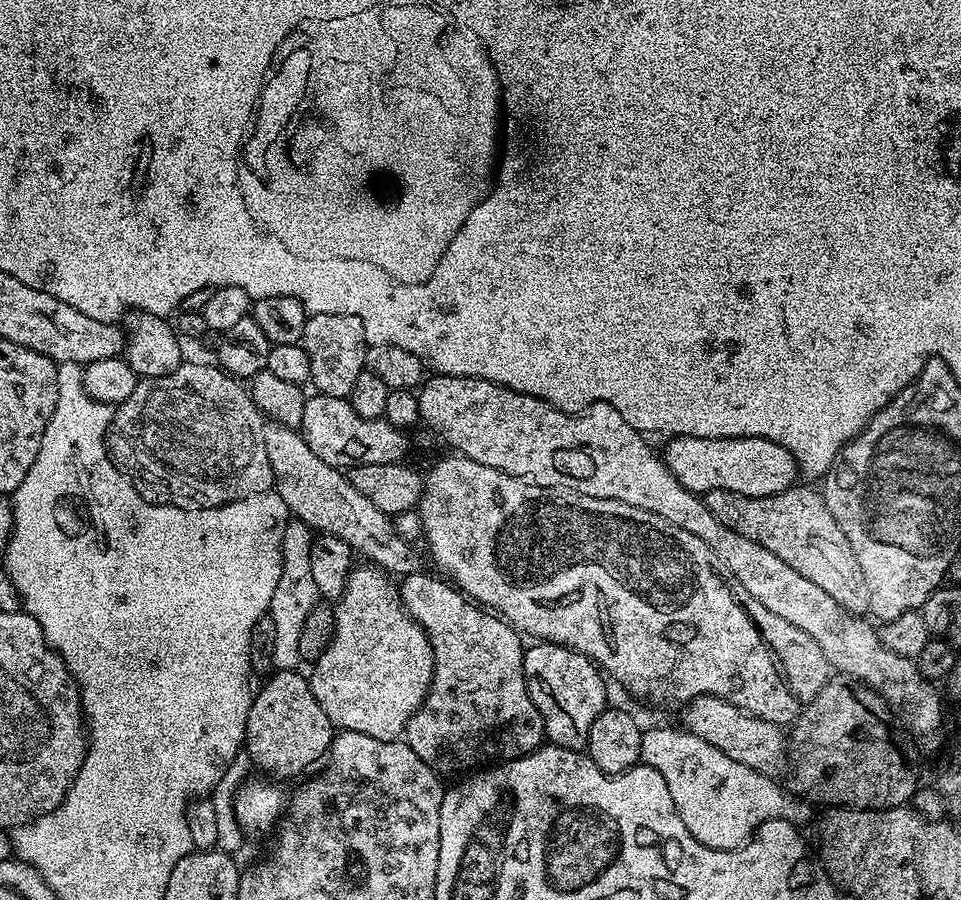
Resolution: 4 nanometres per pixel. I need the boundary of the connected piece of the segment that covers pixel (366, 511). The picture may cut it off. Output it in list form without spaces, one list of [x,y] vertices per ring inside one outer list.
[[[268,420],[264,424],[263,437],[274,490],[280,495],[282,502],[286,502],[289,513],[295,519],[302,521],[317,533],[342,538],[342,542],[346,542],[346,546],[350,546],[357,557],[365,556],[368,559],[365,561],[371,562],[375,567],[393,577],[403,578],[421,567],[415,550],[396,533],[396,528],[392,525],[395,523],[385,516],[382,510],[378,510],[378,506],[374,506],[374,502],[370,502],[370,498],[358,494],[358,490],[354,490],[354,486],[341,469],[322,462],[322,458],[318,458],[318,454],[314,454],[314,450],[310,450],[310,446],[306,446],[304,437],[297,429],[287,428]]]

